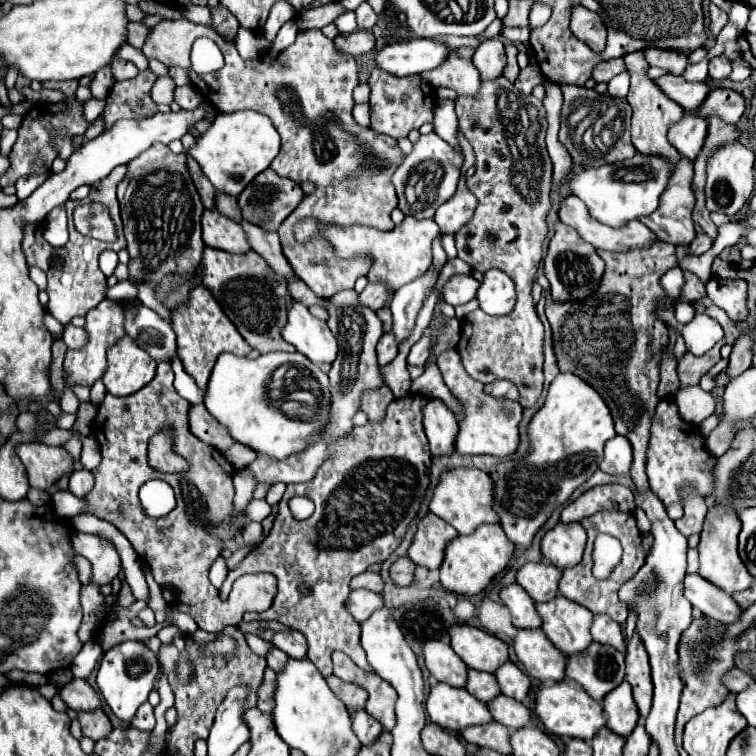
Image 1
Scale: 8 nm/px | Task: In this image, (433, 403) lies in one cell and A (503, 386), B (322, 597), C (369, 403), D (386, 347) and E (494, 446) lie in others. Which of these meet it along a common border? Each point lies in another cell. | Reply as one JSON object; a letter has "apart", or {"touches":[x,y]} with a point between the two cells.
{"A":"apart","B":{"touches":[423,427]},"C":"apart","D":"apart","E":{"touches":[456,435]}}

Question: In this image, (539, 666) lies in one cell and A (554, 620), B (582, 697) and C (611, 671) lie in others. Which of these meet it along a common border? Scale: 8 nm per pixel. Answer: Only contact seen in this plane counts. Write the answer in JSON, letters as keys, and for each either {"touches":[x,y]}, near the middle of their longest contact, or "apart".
{"A":{"touches":[552,642]},"B":{"touches":[553,682]},"C":{"touches":[564,667]}}

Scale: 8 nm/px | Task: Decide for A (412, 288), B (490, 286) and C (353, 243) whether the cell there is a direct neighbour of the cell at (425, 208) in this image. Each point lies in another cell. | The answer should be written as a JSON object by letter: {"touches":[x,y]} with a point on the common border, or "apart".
{"A":"apart","B":"apart","C":{"touches":[419,218]}}

